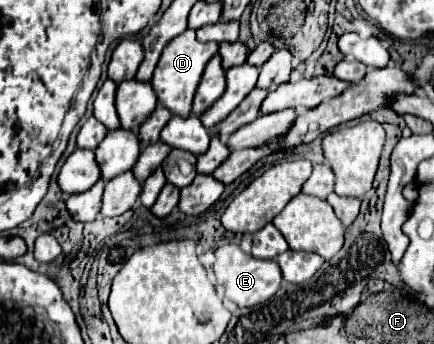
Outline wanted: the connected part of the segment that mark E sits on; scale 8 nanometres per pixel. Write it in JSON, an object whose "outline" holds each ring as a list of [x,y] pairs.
{"outline":[[[221,245],[215,251],[215,277],[219,285],[225,287],[225,297],[239,307],[253,307],[271,299],[281,285],[281,269],[275,259],[255,259],[253,255],[243,253],[237,245]]]}

